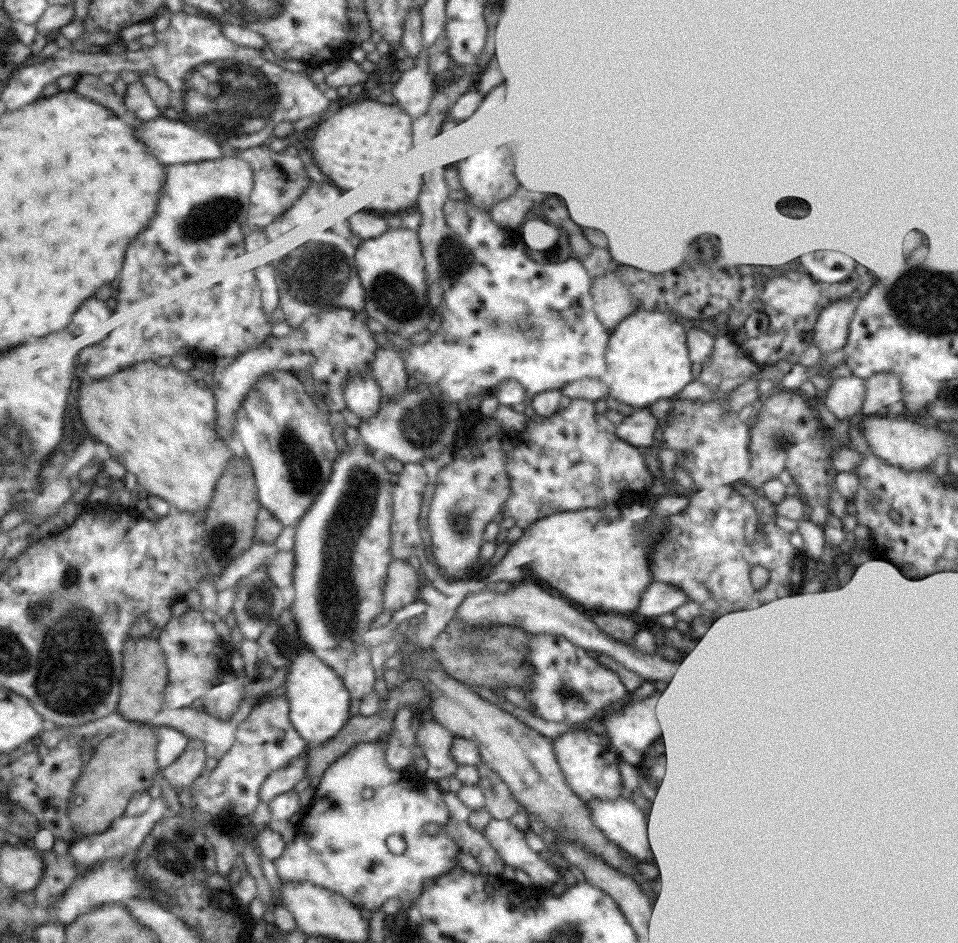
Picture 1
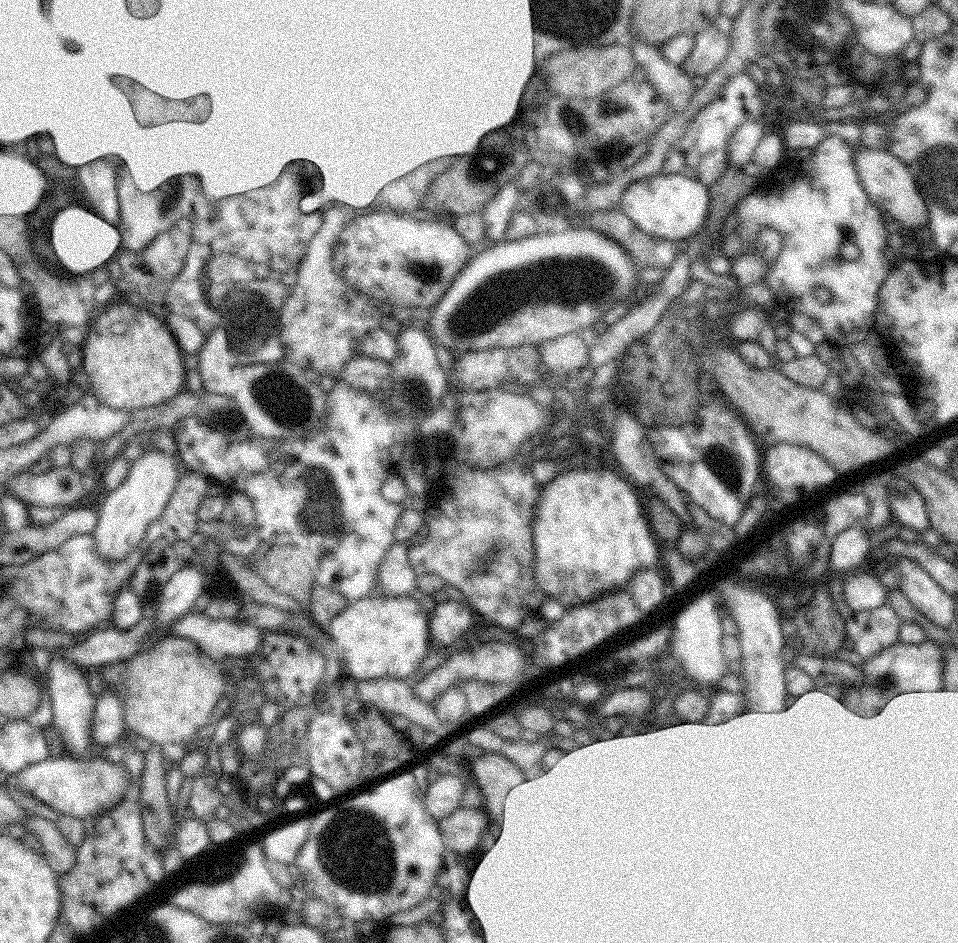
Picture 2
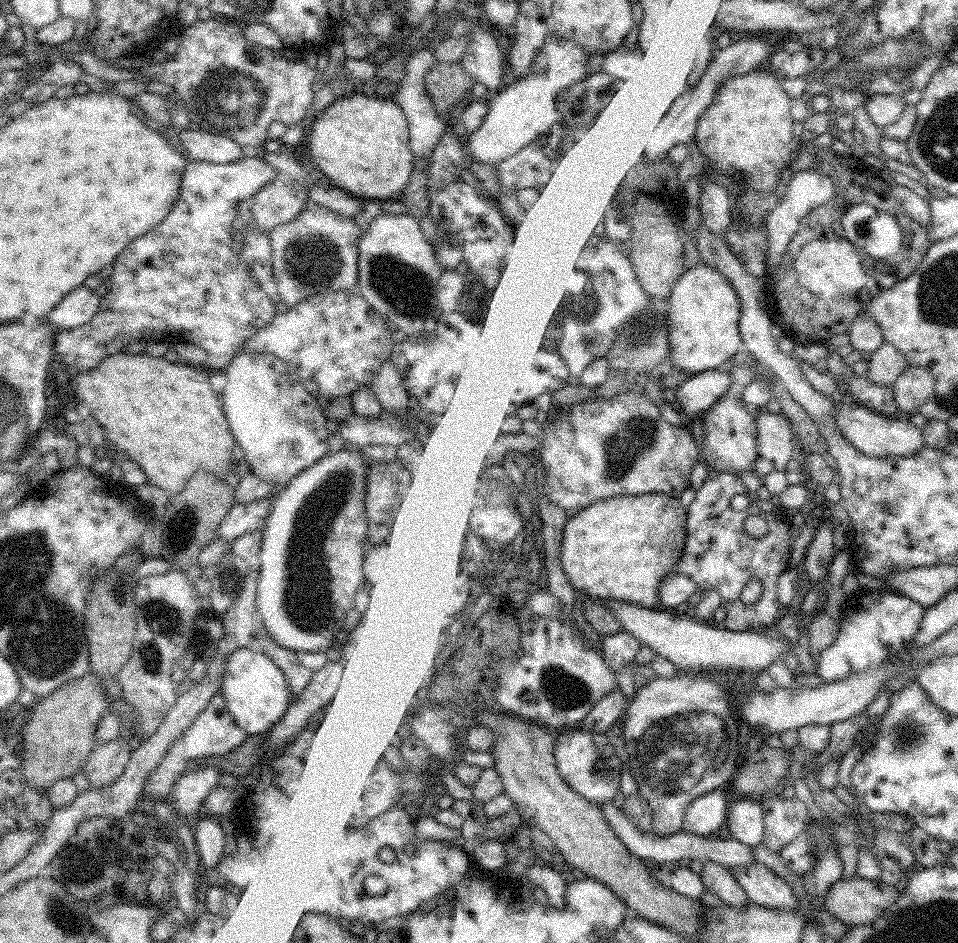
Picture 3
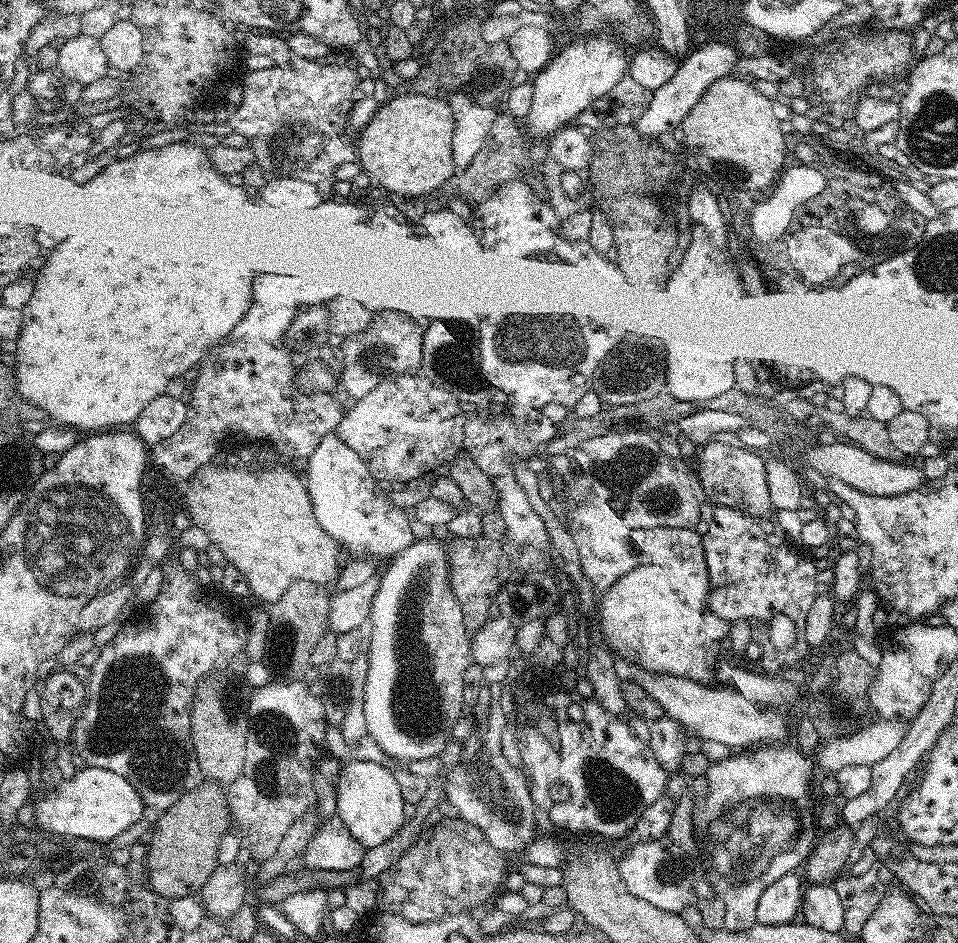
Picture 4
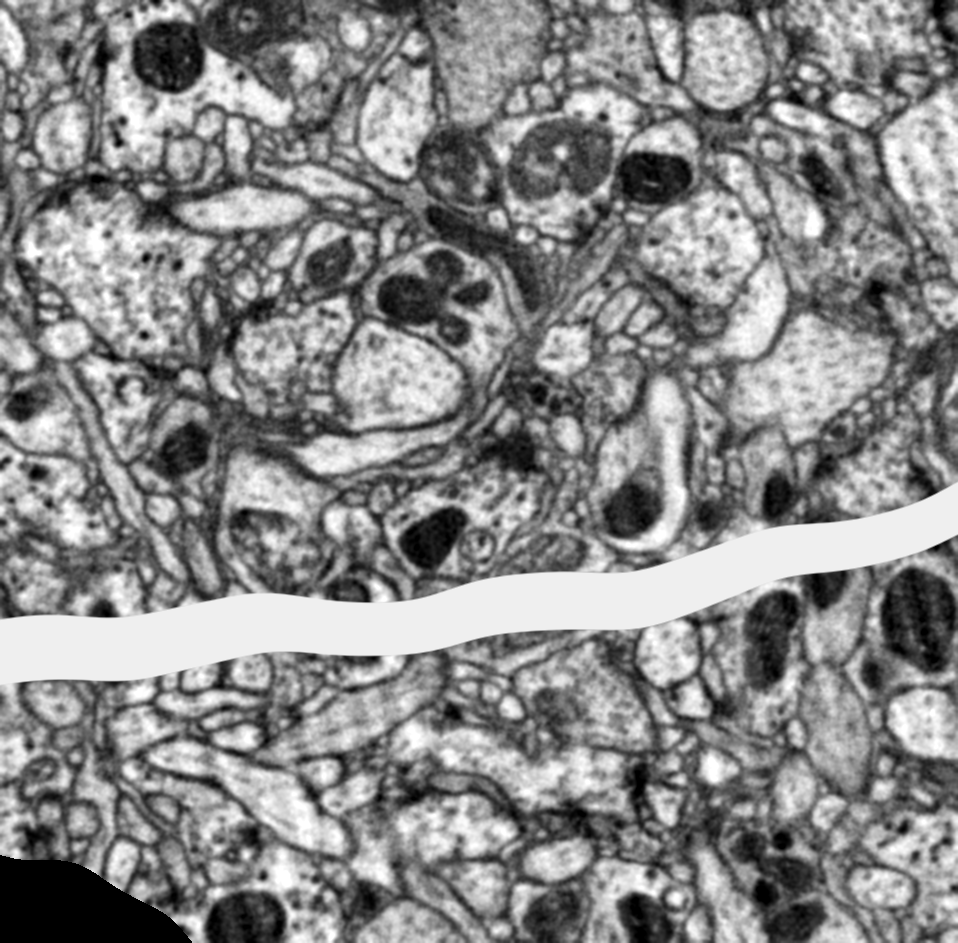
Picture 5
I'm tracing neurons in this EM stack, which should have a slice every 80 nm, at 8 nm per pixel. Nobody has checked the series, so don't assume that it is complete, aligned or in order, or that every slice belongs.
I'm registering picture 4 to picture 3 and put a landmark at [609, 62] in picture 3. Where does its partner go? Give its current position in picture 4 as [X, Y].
[633, 70]

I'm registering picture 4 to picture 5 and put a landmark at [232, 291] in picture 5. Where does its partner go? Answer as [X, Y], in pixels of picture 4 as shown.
[832, 541]

